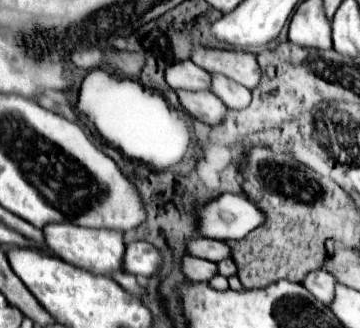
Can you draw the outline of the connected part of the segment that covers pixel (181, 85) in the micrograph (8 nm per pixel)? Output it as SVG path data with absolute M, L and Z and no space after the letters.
M181 61L165 69L165 81L173 89L185 91L211 91L211 75L197 67L193 61Z

